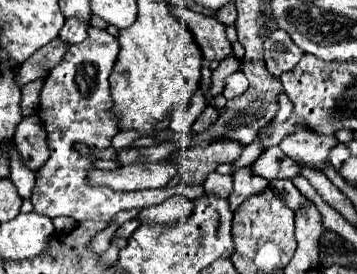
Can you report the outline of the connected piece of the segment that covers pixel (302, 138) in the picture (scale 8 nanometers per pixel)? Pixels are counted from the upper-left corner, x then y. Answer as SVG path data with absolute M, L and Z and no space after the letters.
M298 126L296 134L280 142L280 148L294 162L302 166L314 166L316 170L324 170L330 146L334 146L334 142L338 142L336 136L322 136L312 130L306 130L306 126Z

